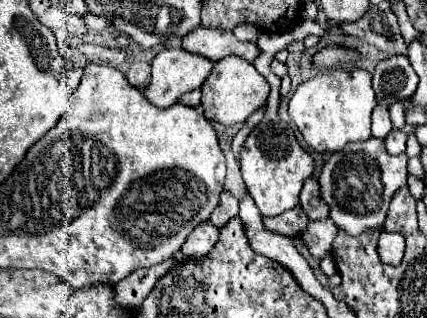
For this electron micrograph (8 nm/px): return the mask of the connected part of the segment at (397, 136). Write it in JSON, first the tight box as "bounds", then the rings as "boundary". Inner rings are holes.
{"bounds":[385,129,407,155],"boundary":[[[391,129],[385,137],[385,147],[391,155],[399,155],[405,151],[405,141],[407,141],[407,133],[399,131],[399,129]]]}

